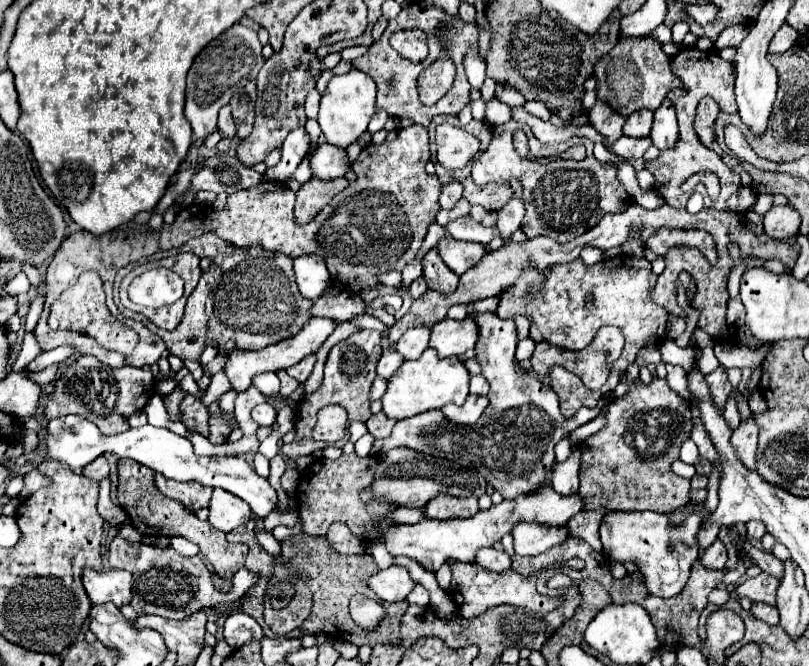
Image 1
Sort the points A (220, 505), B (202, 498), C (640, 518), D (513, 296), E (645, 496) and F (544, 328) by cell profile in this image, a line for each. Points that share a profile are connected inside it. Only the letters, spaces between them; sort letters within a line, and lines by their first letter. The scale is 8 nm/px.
A
B
C
D F
E

